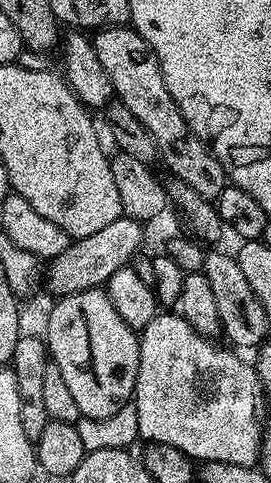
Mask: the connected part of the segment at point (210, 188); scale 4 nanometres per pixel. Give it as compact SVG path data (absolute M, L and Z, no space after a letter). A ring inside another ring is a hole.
M130 26L99 28L93 33L92 39L96 54L100 57L108 78L112 78L117 103L128 106L128 110L132 110L132 114L140 118L148 134L152 134L161 163L166 163L171 177L192 186L196 194L217 201L218 196L228 187L226 171L222 169L222 163L208 147L207 141L188 126L172 94L168 94L160 62L150 43Z

